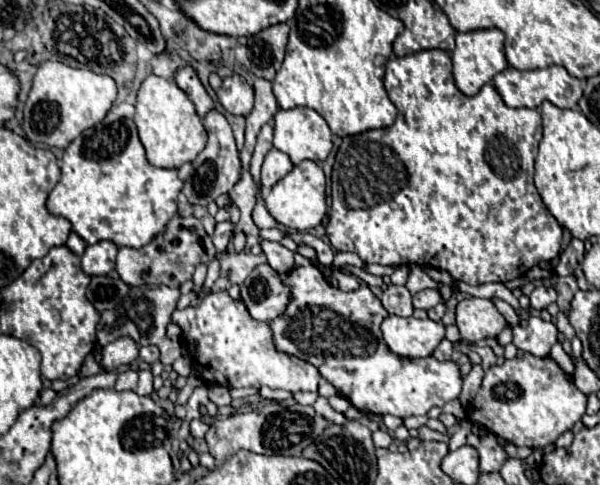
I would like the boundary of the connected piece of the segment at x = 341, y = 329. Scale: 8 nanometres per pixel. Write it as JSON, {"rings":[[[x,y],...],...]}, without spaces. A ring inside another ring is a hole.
{"rings":[[[313,264],[295,266],[291,272],[287,272],[285,284],[291,288],[291,300],[285,312],[269,322],[275,348],[313,364],[321,372],[321,376],[331,382],[337,392],[345,396],[357,410],[377,416],[393,414],[399,418],[407,418],[415,414],[427,414],[433,406],[443,406],[459,396],[461,374],[455,362],[439,362],[433,356],[401,358],[389,350],[381,334],[381,322],[385,320],[385,316],[389,316],[389,312],[367,286],[361,286],[355,292],[343,292],[331,286],[321,270]]]}

